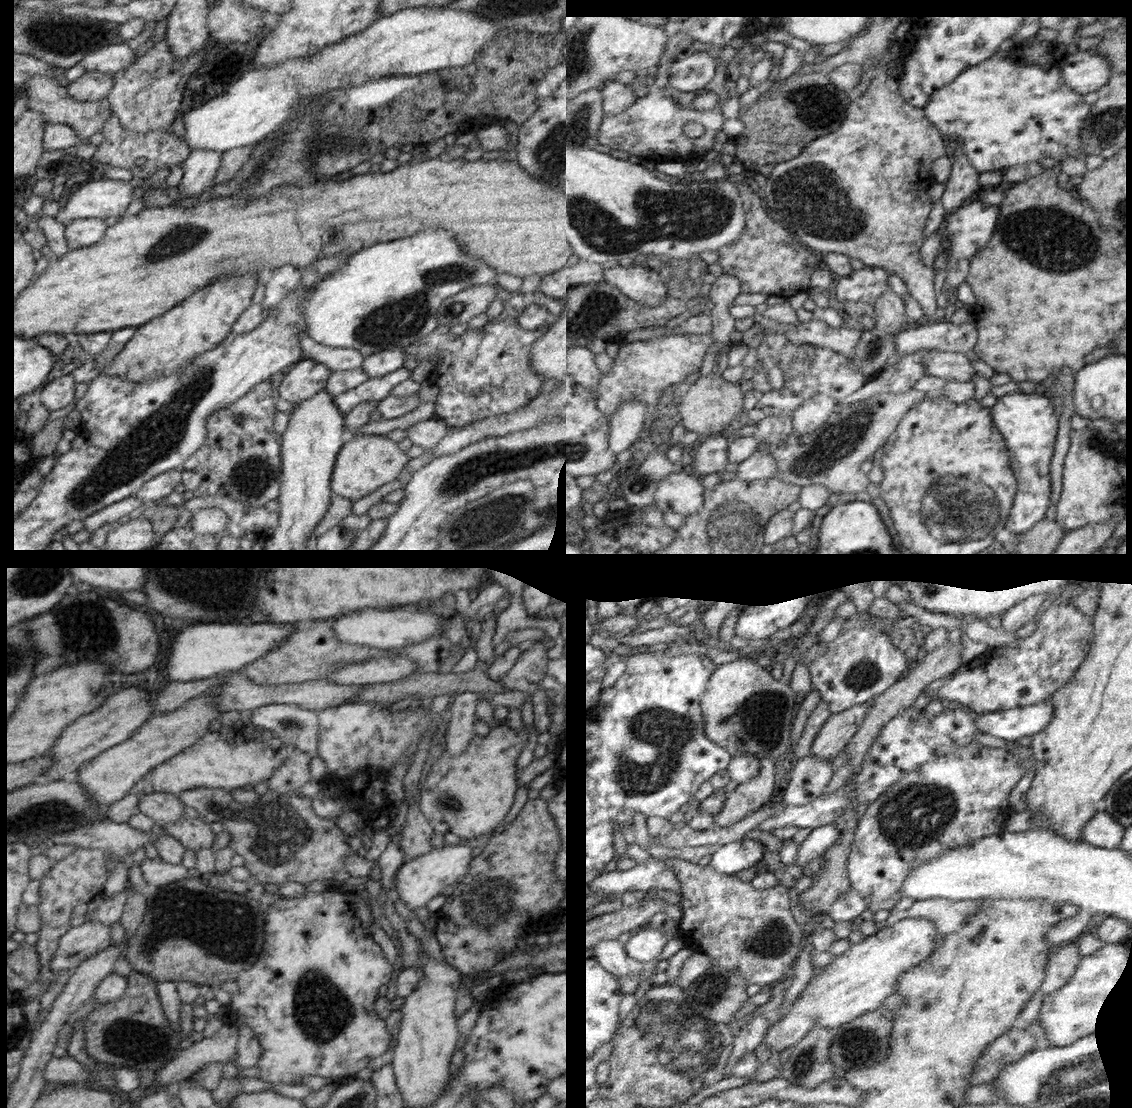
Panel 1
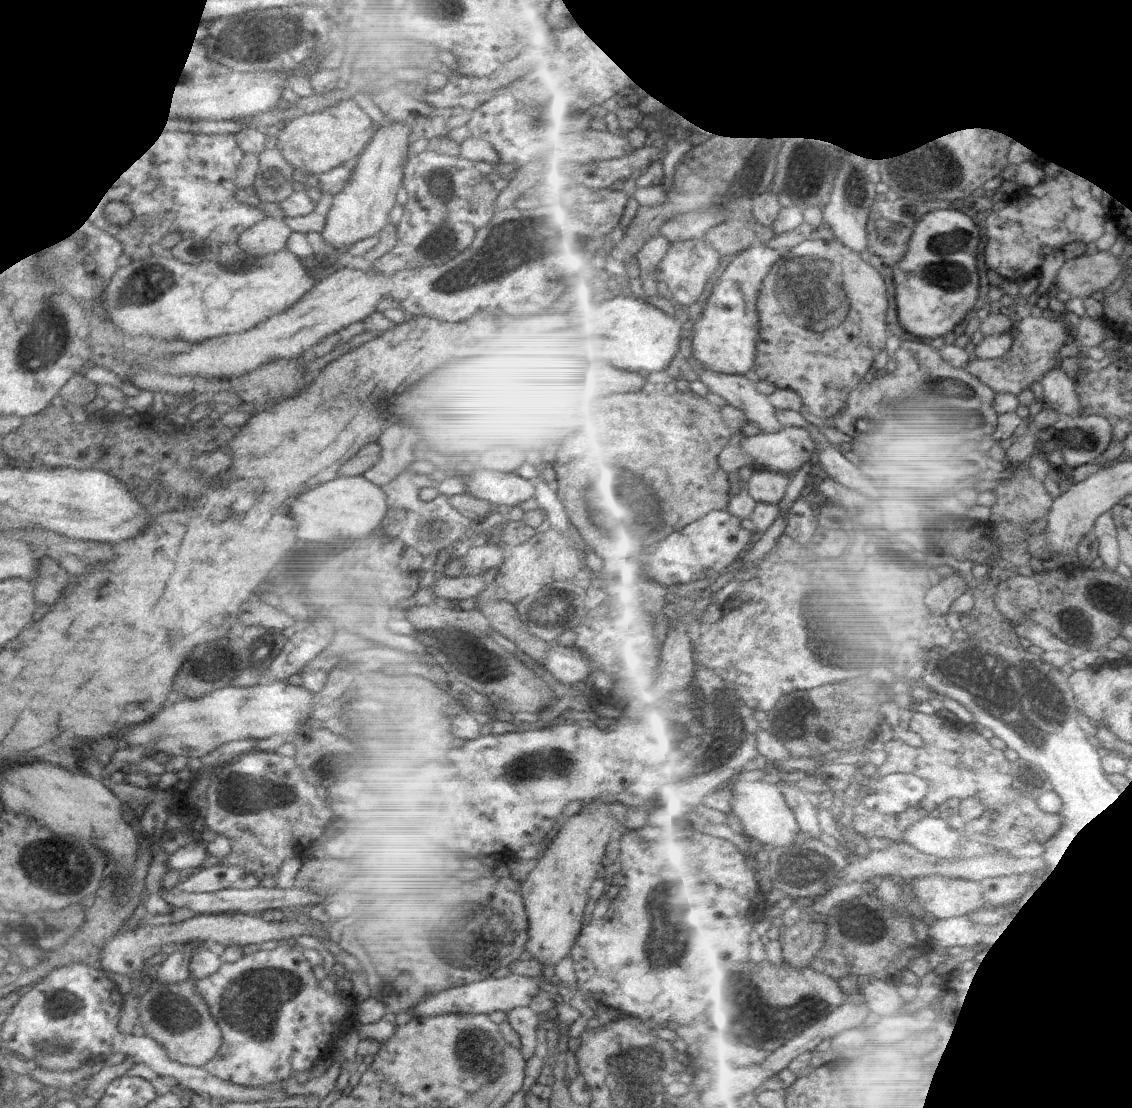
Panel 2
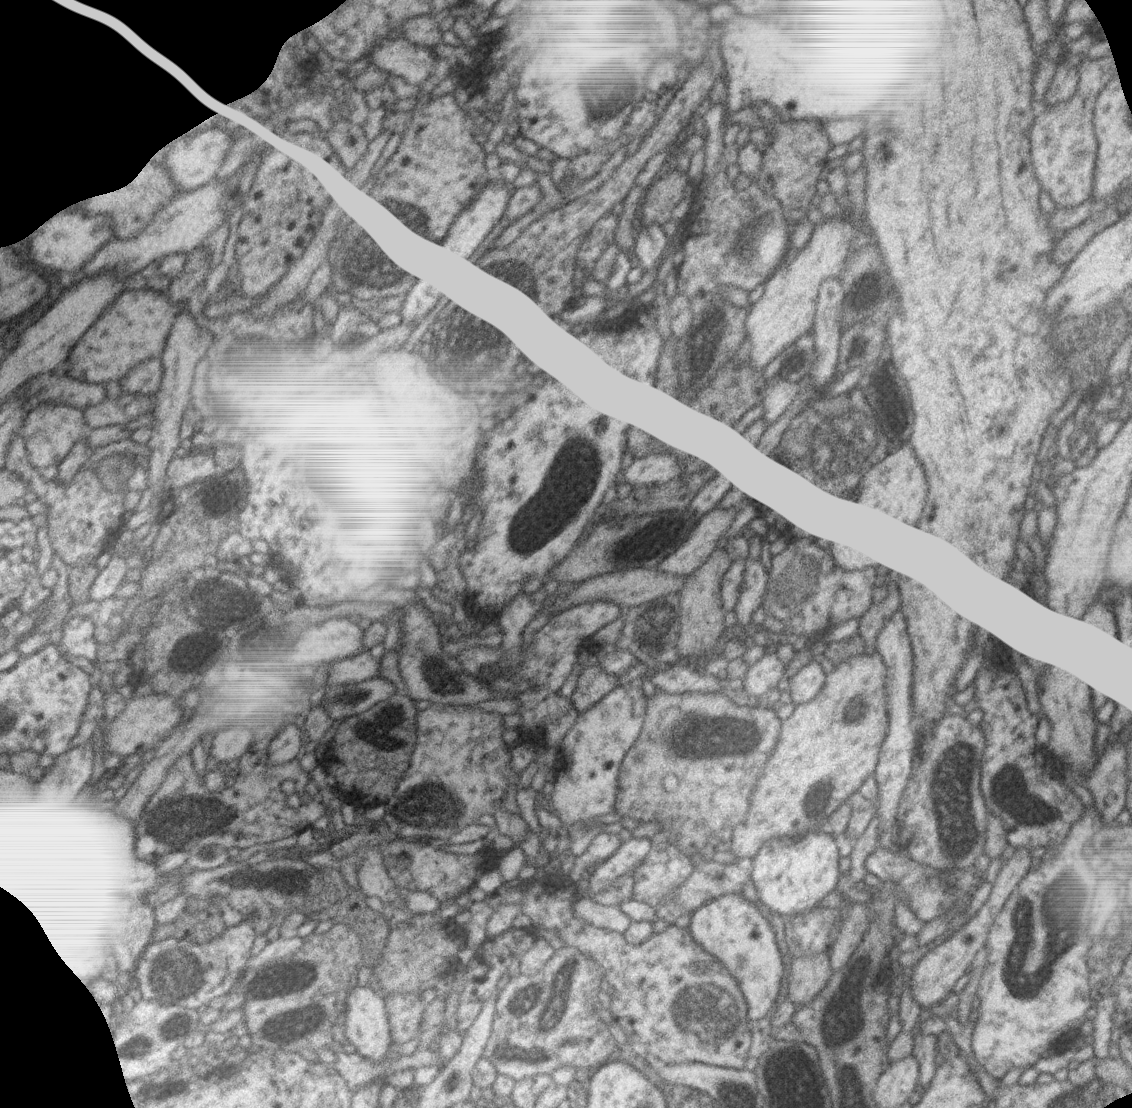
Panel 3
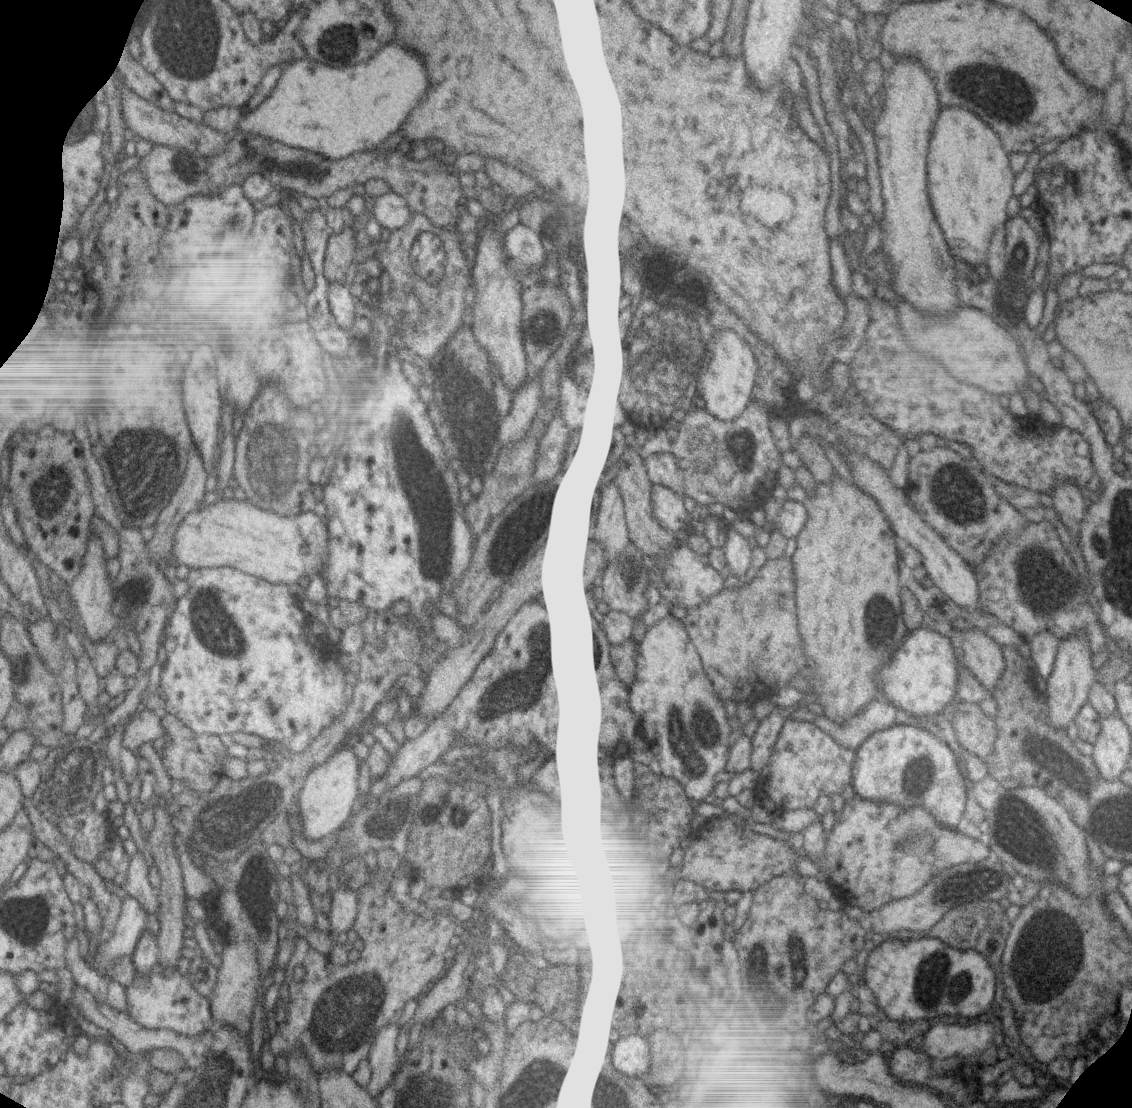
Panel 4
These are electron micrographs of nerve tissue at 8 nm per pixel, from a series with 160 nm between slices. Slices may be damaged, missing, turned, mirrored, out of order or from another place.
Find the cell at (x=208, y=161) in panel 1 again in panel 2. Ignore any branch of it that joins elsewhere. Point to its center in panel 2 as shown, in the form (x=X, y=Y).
(x=397, y=439)

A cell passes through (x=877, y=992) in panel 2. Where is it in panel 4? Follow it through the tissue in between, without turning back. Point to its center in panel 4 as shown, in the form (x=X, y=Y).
(x=123, y=944)

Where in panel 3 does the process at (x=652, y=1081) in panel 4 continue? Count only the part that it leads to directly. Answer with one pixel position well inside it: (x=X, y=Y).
(x=406, y=1012)

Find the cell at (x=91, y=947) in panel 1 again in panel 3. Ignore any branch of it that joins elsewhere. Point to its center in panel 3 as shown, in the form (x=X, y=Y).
(x=80, y=640)

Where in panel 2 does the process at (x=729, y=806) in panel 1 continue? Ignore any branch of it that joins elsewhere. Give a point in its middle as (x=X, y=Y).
(x=175, y=968)

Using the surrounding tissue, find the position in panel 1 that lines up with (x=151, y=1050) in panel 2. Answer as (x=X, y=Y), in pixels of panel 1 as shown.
(x=763, y=665)

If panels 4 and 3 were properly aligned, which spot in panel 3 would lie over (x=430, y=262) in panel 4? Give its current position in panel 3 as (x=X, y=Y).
(x=749, y=244)

